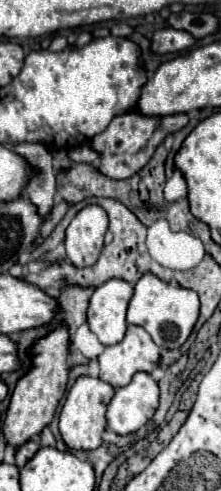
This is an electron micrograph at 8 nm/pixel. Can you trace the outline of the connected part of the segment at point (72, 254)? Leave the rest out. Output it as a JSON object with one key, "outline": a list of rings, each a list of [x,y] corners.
{"outline":[[[99,205],[83,207],[67,227],[65,237],[67,259],[75,267],[93,265],[103,249],[105,231],[107,231],[107,213]]]}

